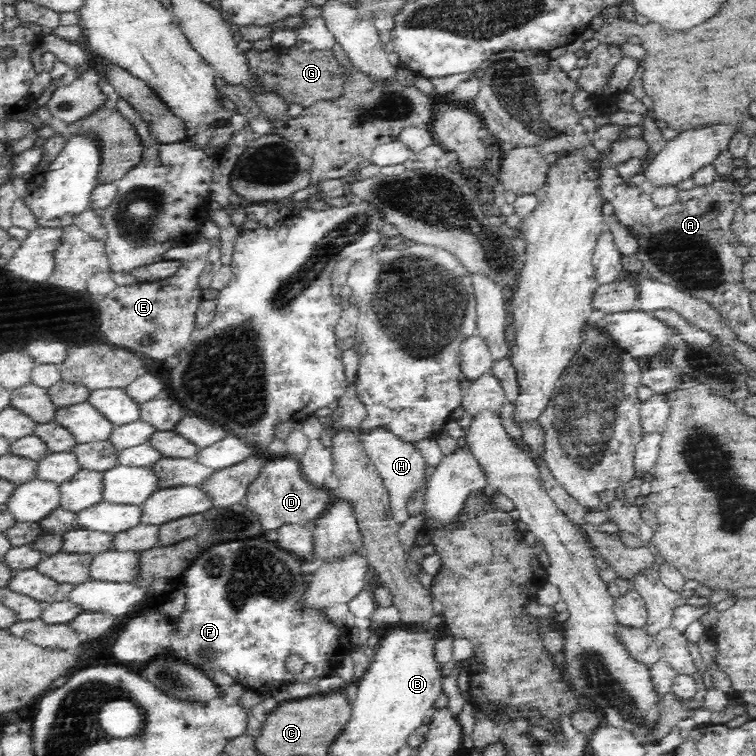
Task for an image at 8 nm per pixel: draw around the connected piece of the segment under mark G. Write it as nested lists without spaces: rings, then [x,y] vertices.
[[[296,46],[274,47],[266,51],[256,51],[251,48],[246,56],[250,69],[262,79],[262,83],[266,87],[278,89],[290,104],[298,103],[306,107],[319,100],[330,100],[341,95],[344,78],[339,74],[340,67],[332,49],[306,52]]]

